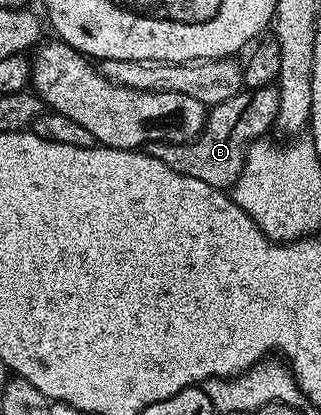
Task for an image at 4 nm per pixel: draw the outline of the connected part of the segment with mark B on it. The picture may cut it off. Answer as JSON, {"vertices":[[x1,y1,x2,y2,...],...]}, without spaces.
{"vertices":[[277,86,243,89,228,101,215,103,209,108,206,127,191,143,156,141,147,143,144,150,156,157,156,161,164,161,164,165,176,169,176,173,184,173,184,177,196,177,196,181,204,181,204,185,230,189,244,169,250,144,257,143,269,127,277,124,279,109]]}

